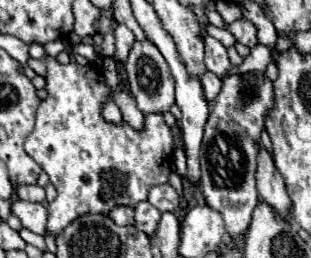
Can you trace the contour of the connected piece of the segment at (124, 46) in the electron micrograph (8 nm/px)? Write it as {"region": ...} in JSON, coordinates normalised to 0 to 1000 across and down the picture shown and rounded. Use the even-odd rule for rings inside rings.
{"region":[[[383,93],[370,116],[370,178],[376,178],[370,225],[402,225],[415,209],[415,186],[428,178],[428,163],[434,163],[428,124],[402,93]]]}

